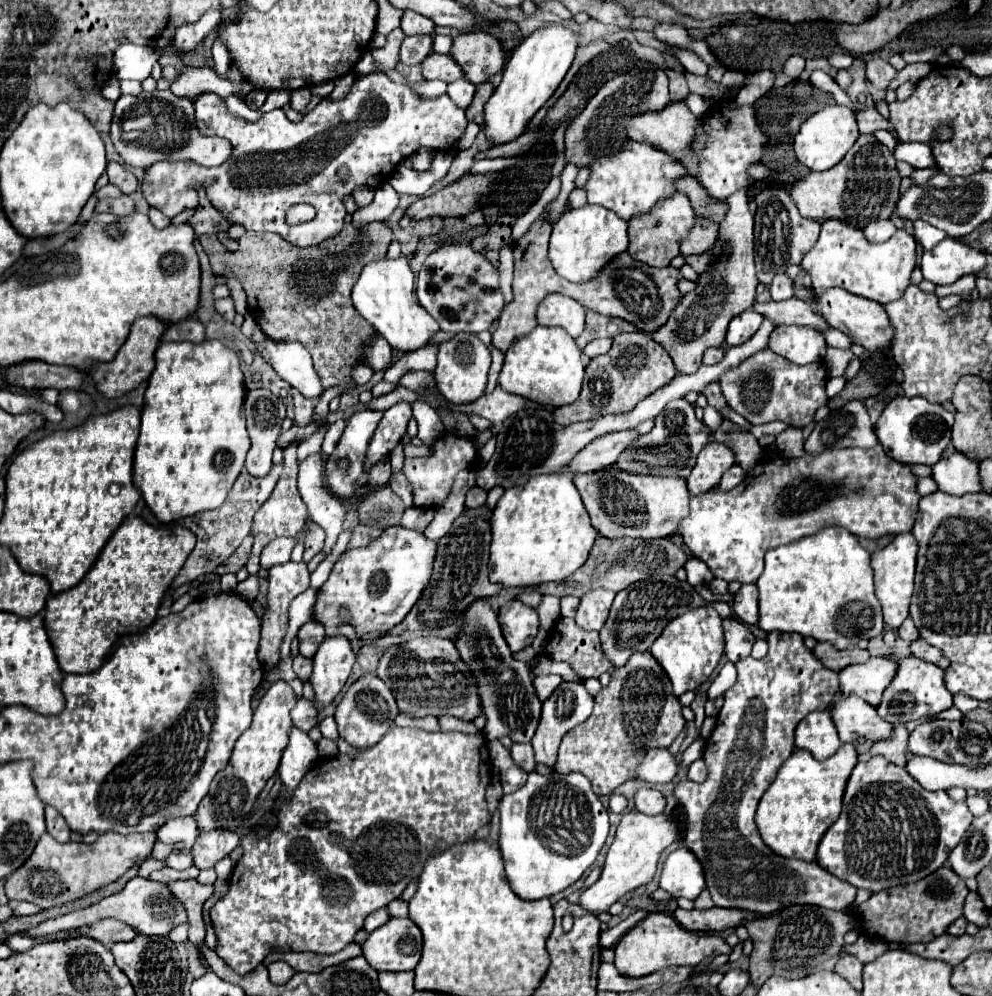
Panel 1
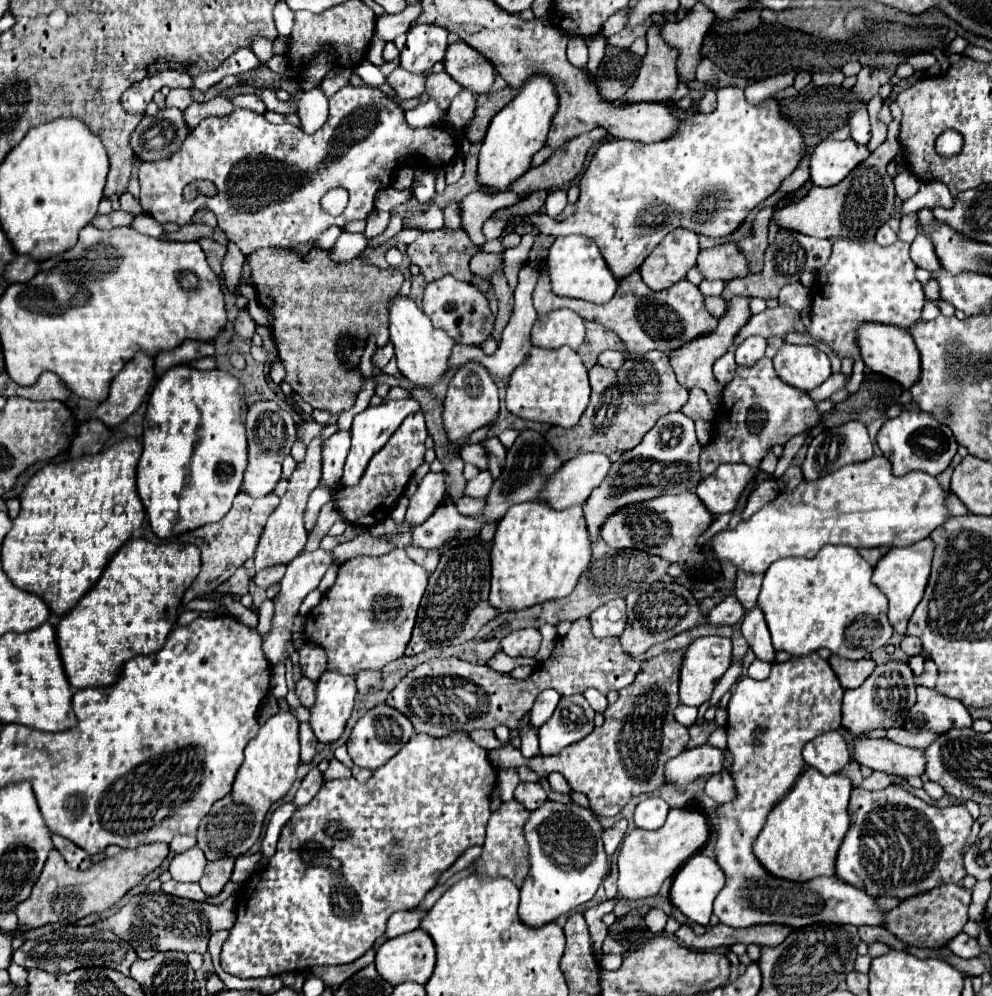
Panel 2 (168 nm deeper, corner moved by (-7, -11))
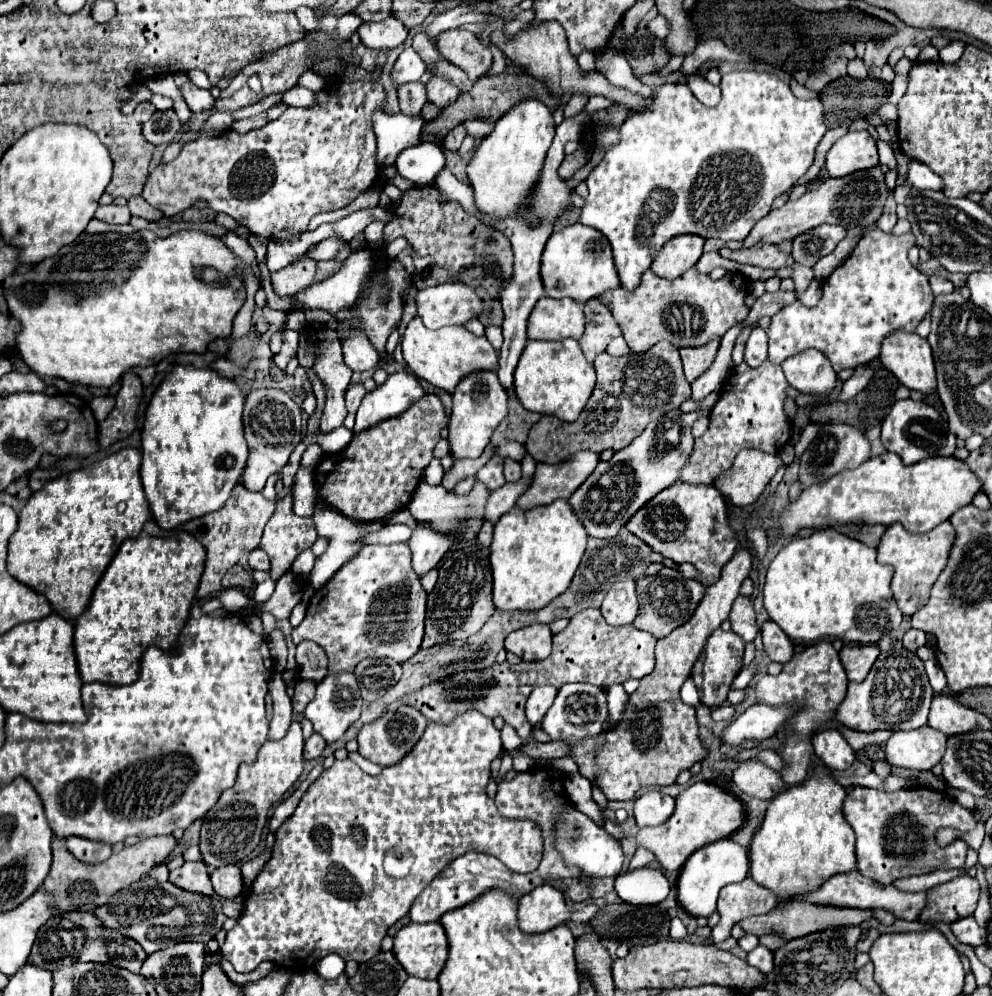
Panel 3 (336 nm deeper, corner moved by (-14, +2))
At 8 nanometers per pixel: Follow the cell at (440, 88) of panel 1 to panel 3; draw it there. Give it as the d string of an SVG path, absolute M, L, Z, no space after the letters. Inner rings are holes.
M374 114L374 132L378 138L378 164L394 164L398 154L420 142L420 130L426 126L422 116L412 114Z

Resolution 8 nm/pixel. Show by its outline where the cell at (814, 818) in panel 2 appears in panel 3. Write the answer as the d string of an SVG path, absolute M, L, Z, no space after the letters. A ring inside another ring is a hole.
M816 766L802 784L776 794L748 848L750 876L786 902L794 894L818 888L828 876L854 870L854 830L842 810L844 798L846 788L824 766Z

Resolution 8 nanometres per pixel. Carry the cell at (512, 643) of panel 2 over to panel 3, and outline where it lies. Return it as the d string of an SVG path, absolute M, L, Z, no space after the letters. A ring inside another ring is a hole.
M532 624L524 626L516 632L510 632L504 640L504 646L508 652L514 652L522 660L542 660L550 654L552 644L552 632L548 624Z

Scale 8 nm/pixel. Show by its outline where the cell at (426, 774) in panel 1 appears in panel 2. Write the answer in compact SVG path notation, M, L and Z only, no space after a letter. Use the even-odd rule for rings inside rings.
M417 733L411 737L409 743L403 745L403 749L393 759L389 759L383 767L373 771L373 777L367 783L359 783L353 777L325 781L323 787L319 789L319 793L307 805L299 807L293 813L293 817L289 819L289 823L285 825L285 829L281 831L281 837L277 841L277 851L269 859L267 869L253 875L253 879L245 887L247 895L237 897L237 921L231 927L229 939L223 943L221 969L225 973L231 973L231 975L237 975L243 979L251 979L251 977L281 975L283 971L305 973L313 965L345 965L345 963L353 963L355 959L365 955L365 951L369 951L373 947L375 939L385 933L387 919L395 911L405 911L405 909L417 907L423 901L423 897L437 885L439 875L443 871L447 871L459 859L459 855L463 851L467 851L473 845L483 845L487 819L491 815L489 795L491 795L495 783L497 783L497 771L489 763L487 751L483 747L479 747L477 743L473 743L469 739L469 733L449 733L447 737L441 737L441 739L433 739L429 735ZM331 859L339 861L339 865L335 869L331 865Z

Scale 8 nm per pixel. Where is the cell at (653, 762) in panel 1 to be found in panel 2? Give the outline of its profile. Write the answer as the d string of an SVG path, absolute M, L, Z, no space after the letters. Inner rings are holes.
M705 743L701 747L683 751L675 759L667 761L665 777L669 785L687 787L697 777L723 771L723 765L725 765L725 751Z

